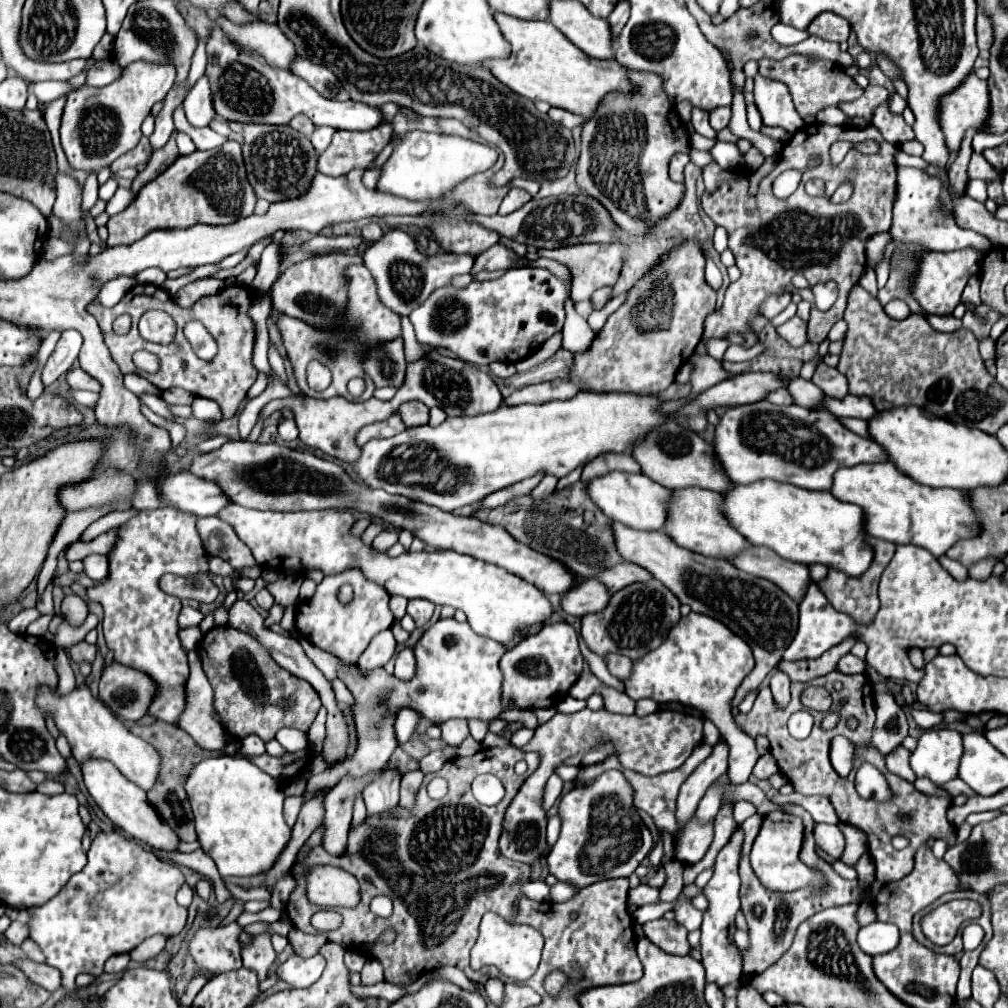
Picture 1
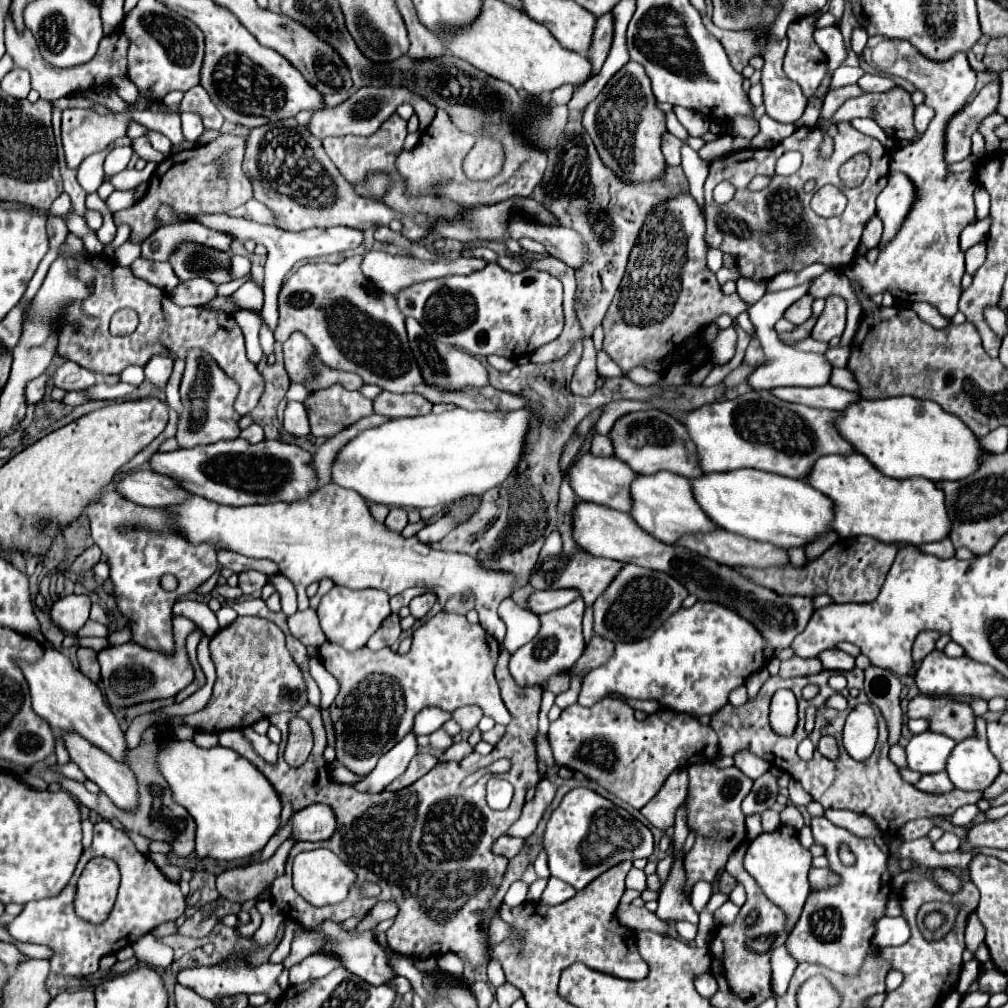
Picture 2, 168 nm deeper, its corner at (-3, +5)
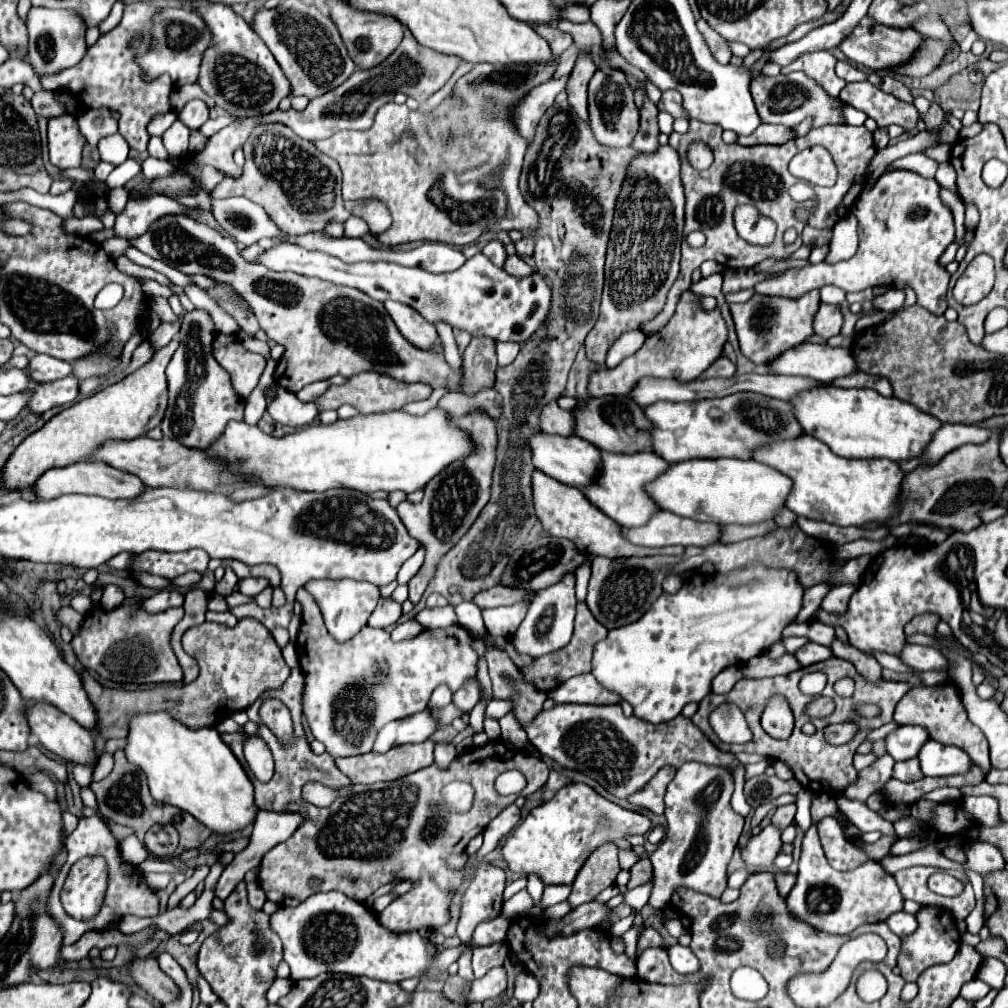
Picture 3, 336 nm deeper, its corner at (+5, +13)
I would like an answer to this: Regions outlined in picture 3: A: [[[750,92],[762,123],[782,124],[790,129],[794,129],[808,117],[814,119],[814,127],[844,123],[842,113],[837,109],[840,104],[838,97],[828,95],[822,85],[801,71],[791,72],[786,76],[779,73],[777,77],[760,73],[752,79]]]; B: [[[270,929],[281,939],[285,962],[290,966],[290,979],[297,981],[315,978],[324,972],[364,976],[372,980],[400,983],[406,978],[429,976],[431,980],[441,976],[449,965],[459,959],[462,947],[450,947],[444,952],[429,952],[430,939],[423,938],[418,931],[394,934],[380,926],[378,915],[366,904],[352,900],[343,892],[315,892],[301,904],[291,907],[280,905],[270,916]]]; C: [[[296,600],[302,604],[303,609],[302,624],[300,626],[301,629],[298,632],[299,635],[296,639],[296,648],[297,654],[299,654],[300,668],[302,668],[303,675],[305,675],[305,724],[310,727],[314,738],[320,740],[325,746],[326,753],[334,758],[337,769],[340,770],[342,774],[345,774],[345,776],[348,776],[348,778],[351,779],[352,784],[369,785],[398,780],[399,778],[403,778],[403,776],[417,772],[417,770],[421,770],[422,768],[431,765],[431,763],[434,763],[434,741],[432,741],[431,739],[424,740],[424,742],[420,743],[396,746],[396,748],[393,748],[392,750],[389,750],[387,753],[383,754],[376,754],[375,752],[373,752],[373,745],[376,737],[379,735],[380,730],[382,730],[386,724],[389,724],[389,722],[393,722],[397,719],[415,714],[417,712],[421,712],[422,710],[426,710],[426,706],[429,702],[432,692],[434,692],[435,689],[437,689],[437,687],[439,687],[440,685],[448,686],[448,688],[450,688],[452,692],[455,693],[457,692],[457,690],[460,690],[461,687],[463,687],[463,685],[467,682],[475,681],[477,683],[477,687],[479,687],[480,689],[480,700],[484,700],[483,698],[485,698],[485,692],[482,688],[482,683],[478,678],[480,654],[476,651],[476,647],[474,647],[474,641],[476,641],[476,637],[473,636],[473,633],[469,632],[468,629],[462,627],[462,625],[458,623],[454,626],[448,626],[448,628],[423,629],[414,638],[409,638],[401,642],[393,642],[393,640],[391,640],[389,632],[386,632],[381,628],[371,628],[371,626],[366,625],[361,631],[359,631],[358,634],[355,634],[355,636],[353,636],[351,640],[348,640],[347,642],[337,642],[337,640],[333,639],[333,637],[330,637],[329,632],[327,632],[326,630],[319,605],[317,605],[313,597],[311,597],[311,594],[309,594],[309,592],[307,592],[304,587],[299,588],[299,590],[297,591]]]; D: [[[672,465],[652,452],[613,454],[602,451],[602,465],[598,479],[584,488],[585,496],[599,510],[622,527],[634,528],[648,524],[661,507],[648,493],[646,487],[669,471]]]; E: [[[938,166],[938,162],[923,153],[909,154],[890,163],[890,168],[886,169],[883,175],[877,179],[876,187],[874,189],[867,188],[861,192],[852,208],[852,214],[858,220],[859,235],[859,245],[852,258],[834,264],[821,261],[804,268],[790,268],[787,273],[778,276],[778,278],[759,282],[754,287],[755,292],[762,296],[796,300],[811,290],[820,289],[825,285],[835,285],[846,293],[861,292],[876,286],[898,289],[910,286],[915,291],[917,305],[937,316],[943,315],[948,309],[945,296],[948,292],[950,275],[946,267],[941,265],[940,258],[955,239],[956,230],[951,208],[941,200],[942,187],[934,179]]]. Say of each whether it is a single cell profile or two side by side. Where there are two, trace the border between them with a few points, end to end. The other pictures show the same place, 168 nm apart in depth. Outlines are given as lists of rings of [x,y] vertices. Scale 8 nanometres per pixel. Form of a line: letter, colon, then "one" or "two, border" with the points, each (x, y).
A: one
B: one
C: two, border (372, 751), (356, 755), (337, 756), (334, 759)
D: one
E: two, border (890, 168), (910, 169), (917, 171), (924, 177), (933, 179)

